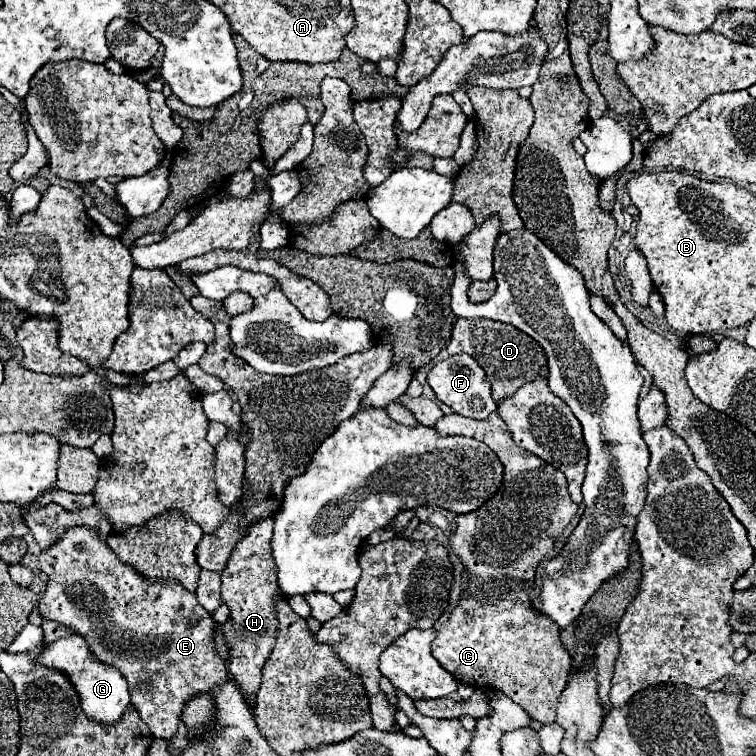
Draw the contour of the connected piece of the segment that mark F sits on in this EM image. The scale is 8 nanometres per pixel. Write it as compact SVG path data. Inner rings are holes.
M469 354L449 356L447 360L441 360L439 364L435 364L427 374L427 384L431 386L435 396L443 404L447 404L455 414L469 416L469 418L489 418L489 414L497 410L497 404L491 398L491 384L485 378L483 368Z

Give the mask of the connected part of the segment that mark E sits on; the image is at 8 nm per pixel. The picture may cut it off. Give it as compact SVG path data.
M77 526L63 532L57 538L57 544L41 550L37 560L39 568L49 574L49 588L39 600L41 616L75 628L85 636L97 660L121 670L129 682L131 704L149 724L155 738L171 740L177 734L185 704L201 692L209 694L229 678L225 660L221 660L213 648L215 622L197 602L197 596L179 586L175 580L149 580L147 576L141 576L137 570L129 568L129 564L123 560L117 560L107 544L107 538L97 536L97 528Z

